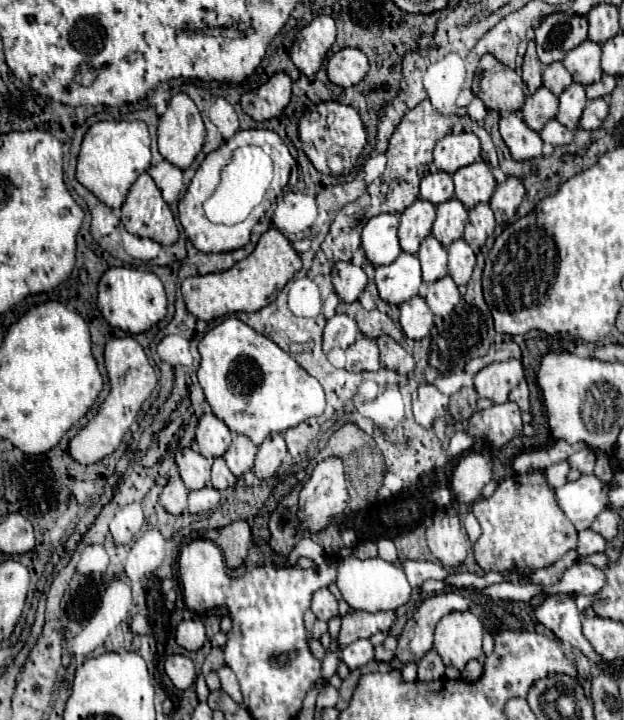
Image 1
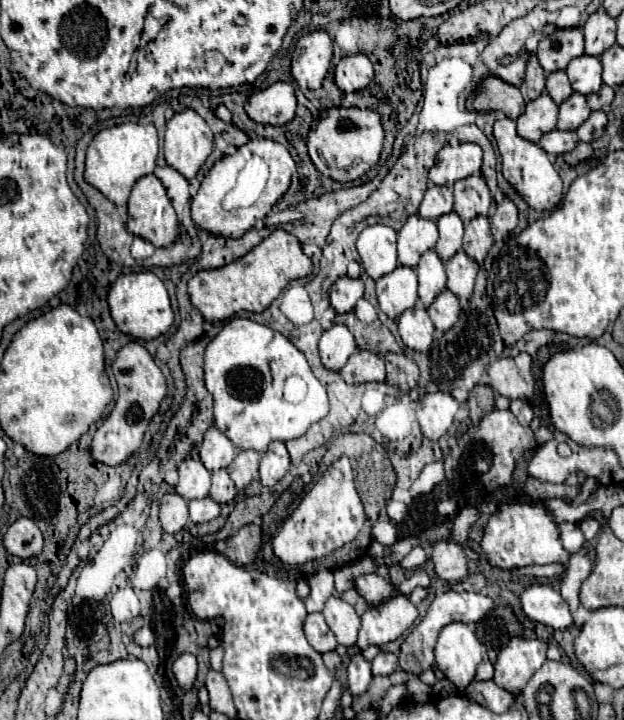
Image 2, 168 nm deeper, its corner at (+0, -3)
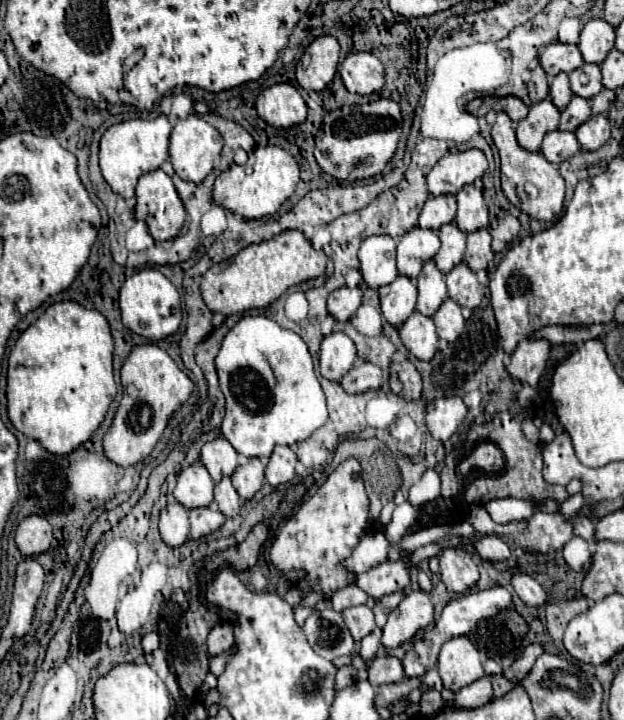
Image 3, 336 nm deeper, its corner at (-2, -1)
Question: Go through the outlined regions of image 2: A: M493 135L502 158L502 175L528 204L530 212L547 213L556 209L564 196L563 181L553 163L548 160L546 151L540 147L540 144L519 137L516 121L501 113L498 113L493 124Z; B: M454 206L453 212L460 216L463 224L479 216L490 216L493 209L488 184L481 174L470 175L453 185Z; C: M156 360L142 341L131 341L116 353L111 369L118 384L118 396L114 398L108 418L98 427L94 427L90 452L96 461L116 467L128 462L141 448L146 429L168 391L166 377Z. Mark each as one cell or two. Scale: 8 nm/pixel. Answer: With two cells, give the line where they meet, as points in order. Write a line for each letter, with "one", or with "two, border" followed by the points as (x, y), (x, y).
A: one
B: one
C: one

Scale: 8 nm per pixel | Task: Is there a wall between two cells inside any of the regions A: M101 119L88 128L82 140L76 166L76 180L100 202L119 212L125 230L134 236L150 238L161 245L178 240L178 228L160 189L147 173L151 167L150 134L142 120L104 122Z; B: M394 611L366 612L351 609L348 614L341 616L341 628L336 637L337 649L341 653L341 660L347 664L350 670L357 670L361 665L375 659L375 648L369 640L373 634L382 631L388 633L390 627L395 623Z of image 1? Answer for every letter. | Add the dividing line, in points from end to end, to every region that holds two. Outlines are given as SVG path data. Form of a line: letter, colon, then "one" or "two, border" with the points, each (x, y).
A: two, border (146, 172), (144, 171), (131, 184), (119, 212)
B: two, border (368, 639), (366, 637), (355, 639), (340, 651)

